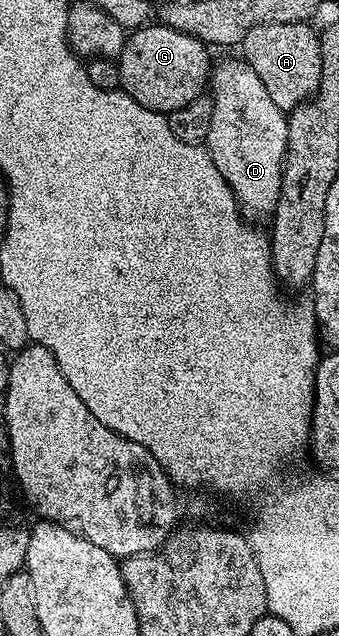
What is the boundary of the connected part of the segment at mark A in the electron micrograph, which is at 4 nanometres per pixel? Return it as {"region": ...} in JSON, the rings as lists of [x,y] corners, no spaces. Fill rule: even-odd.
{"region":[[[267,22],[255,28],[250,28],[241,42],[240,48],[244,60],[250,64],[254,72],[262,79],[262,84],[266,85],[266,92],[270,95],[270,100],[286,112],[292,111],[296,106],[313,97],[321,80],[321,42],[318,30],[314,30],[311,23],[291,22],[290,24],[274,24]]]}

